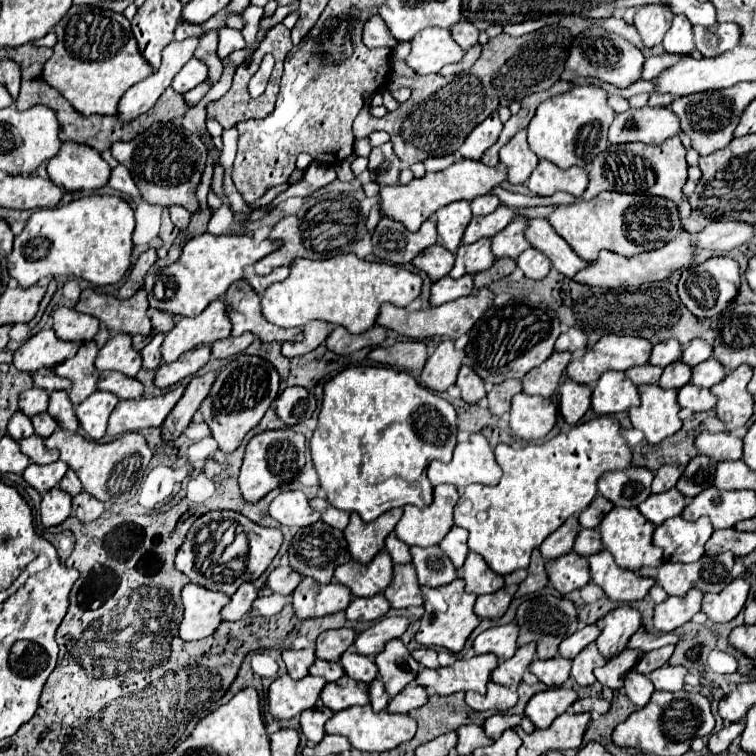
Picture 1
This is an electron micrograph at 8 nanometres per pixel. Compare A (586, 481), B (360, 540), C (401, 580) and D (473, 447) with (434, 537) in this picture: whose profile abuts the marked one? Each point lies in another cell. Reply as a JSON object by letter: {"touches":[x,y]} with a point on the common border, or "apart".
{"A":{"touches":[454,507]},"B":{"touches":[398,519]},"C":"apart","D":{"touches":[450,484]}}

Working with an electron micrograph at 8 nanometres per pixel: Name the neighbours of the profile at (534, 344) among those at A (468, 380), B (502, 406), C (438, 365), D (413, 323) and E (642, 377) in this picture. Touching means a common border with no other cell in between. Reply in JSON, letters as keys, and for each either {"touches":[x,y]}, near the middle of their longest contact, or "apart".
{"A":{"touches":[477,373]},"B":{"touches":[505,380]},"C":{"touches":[464,356]},"D":{"touches":[477,320]},"E":"apart"}

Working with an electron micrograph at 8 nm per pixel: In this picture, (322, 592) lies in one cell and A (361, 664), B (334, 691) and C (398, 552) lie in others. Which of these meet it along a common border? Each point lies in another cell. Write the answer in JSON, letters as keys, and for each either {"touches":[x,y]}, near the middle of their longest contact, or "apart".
{"A":"apart","B":"apart","C":"apart"}

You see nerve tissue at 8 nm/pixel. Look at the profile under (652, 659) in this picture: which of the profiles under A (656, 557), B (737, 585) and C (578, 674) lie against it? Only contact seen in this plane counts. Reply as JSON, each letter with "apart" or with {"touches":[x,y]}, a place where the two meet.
{"A":"apart","B":"apart","C":"apart"}

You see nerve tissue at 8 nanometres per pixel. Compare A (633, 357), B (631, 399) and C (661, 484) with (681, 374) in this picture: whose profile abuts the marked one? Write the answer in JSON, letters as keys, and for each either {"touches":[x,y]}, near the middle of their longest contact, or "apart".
{"A":"apart","B":"apart","C":"apart"}

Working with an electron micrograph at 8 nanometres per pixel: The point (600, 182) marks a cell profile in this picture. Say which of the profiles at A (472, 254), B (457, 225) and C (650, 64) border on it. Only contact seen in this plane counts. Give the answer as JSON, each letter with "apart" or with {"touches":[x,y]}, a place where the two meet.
{"A":"apart","B":"apart","C":"apart"}

